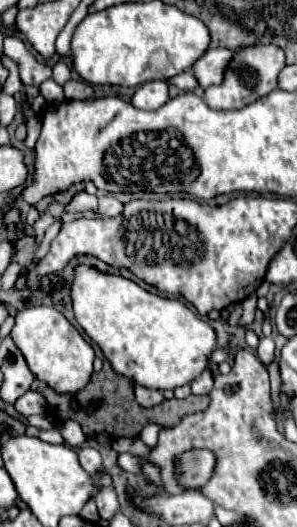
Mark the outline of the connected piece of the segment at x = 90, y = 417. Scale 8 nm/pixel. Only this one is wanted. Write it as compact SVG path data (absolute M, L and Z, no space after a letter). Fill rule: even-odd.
M104 360L104 368L96 374L92 374L92 380L88 382L88 386L82 390L82 392L76 392L76 394L56 394L50 386L46 386L44 382L40 380L34 380L32 382L32 390L40 392L44 398L46 398L46 404L48 404L48 416L50 418L60 418L60 420L76 420L82 430L86 434L90 432L102 432L106 430L112 438L122 438L122 436L128 436L128 438L136 438L140 434L140 430L146 426L146 424L158 424L162 428L170 428L170 426L176 426L186 414L194 414L194 412L200 412L200 410L206 410L208 408L208 402L210 398L208 396L188 396L186 400L164 400L162 404L158 406L152 406L152 408L144 408L140 406L136 400L134 400L134 390L132 390L132 382L120 374L116 374L112 370L112 366Z

